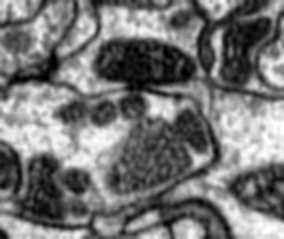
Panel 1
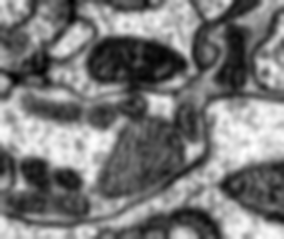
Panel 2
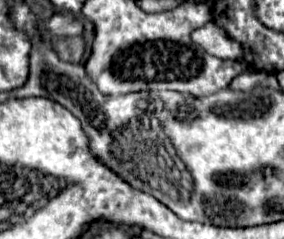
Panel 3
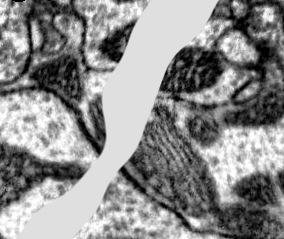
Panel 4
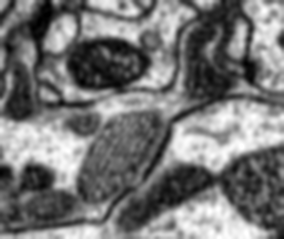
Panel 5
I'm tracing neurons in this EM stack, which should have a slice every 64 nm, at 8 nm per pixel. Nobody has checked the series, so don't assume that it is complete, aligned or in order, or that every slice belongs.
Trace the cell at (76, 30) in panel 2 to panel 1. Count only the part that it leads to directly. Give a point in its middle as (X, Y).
(86, 27)

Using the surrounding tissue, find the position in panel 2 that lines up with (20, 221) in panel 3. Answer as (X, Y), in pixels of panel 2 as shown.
(264, 217)

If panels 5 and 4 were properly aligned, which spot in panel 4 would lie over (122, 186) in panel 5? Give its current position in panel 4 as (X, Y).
(174, 198)

